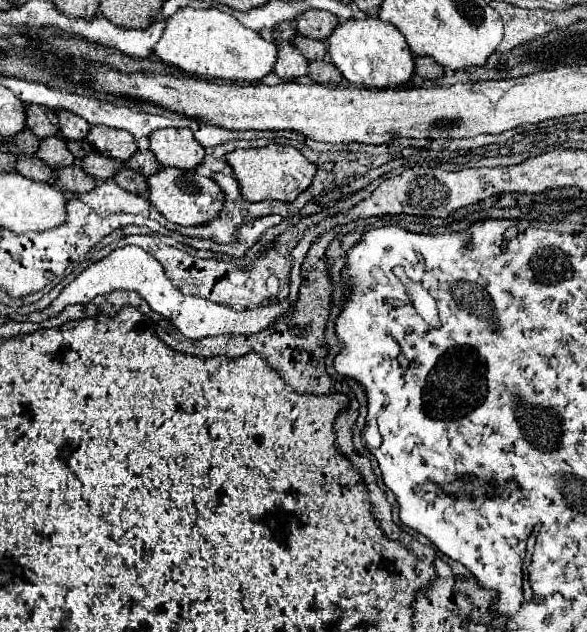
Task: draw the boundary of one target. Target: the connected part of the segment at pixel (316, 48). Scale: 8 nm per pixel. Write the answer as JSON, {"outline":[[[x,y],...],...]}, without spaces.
{"outline":[[[297,34],[291,42],[307,60],[313,60],[313,58],[323,58],[325,56],[325,44],[321,40],[313,40],[313,38],[305,38],[301,34]]]}

